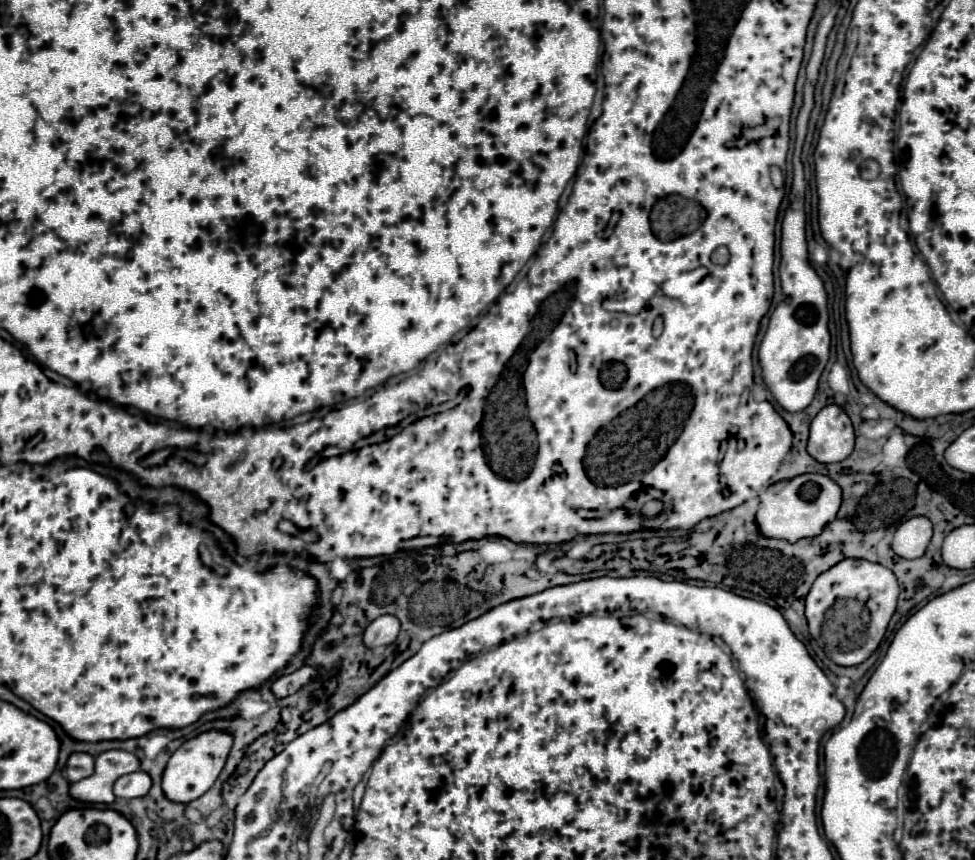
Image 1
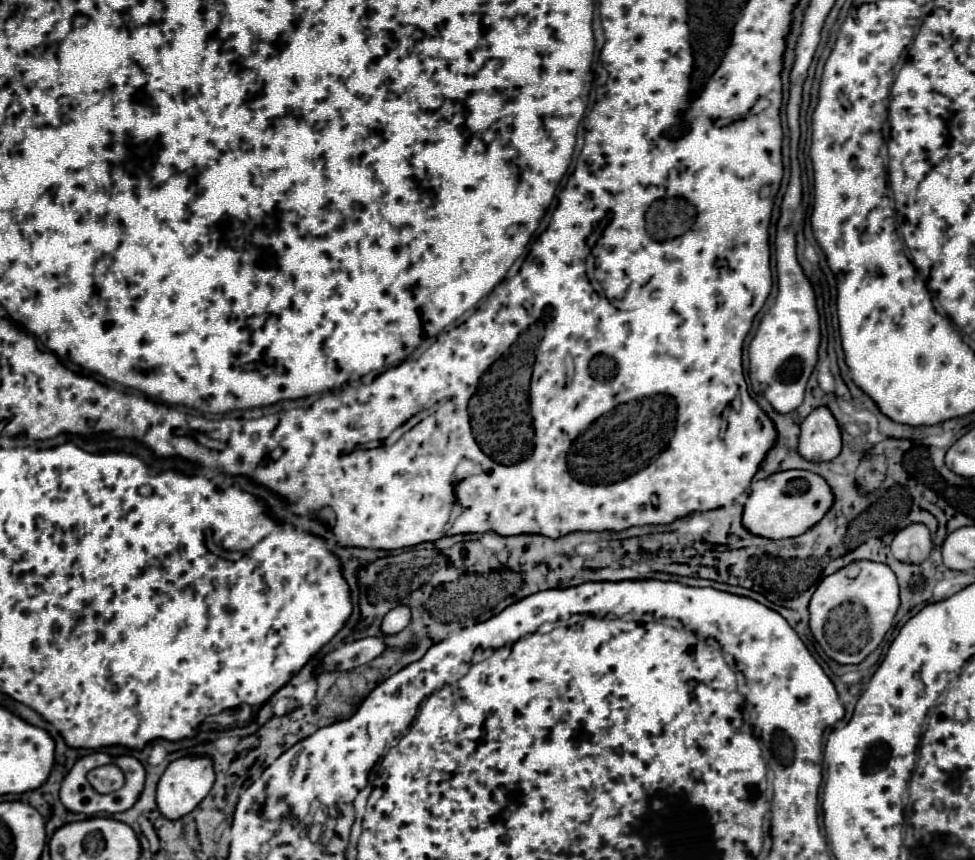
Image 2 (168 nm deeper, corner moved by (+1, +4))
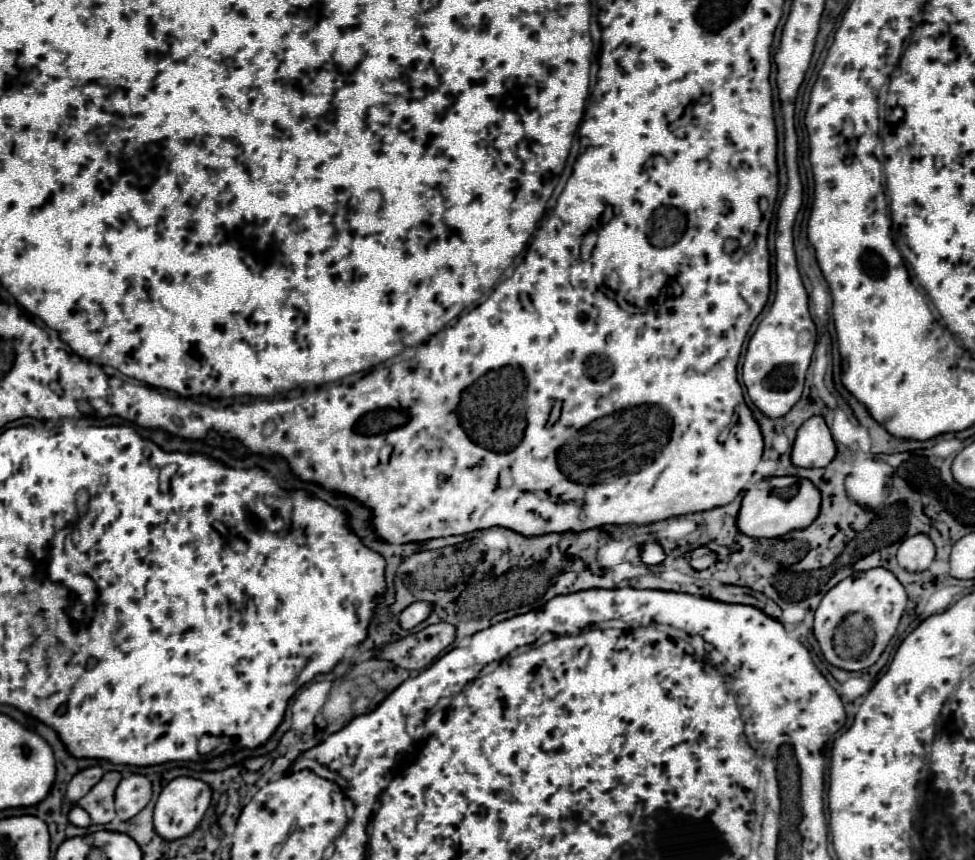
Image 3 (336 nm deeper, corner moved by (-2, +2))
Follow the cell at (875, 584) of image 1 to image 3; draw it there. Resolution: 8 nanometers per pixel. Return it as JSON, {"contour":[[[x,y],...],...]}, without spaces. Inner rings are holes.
{"contour":[[[871,568],[869,572],[857,572],[857,576],[849,576],[845,578],[841,584],[837,584],[835,588],[831,588],[825,598],[821,600],[817,612],[815,612],[815,626],[813,626],[813,632],[815,632],[815,638],[823,650],[823,656],[829,664],[837,666],[837,668],[843,668],[843,670],[849,670],[849,672],[857,672],[857,670],[865,670],[869,666],[873,666],[879,656],[883,654],[885,646],[889,644],[891,636],[897,632],[897,626],[899,626],[899,620],[903,616],[903,610],[905,610],[905,604],[907,604],[907,594],[905,594],[905,588],[901,586],[901,582],[887,570],[887,568]],[[851,612],[867,612],[867,616],[871,616],[873,620],[873,630],[875,630],[875,646],[873,650],[867,654],[865,660],[843,660],[835,654],[833,650],[833,632],[835,632],[835,626]]]}

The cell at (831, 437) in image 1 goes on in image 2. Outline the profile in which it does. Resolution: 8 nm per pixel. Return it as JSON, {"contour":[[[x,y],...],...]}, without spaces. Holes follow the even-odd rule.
{"contour":[[[820,406],[802,422],[798,452],[810,462],[834,460],[842,450],[842,432],[834,414]]]}

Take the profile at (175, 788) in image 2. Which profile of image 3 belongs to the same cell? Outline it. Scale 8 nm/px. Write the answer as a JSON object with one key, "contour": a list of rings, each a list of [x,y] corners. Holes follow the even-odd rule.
{"contour":[[[185,776],[171,780],[163,788],[163,792],[159,794],[159,800],[155,804],[155,816],[153,816],[155,832],[163,840],[169,840],[169,842],[193,834],[195,828],[199,826],[199,822],[203,820],[203,814],[209,808],[209,802],[211,802],[211,788],[207,784],[203,784],[201,780],[185,778]]]}

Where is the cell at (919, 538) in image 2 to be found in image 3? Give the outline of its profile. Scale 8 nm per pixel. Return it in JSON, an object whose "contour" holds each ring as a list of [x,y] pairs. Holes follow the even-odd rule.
{"contour":[[[917,534],[917,536],[903,540],[899,546],[899,552],[897,552],[899,566],[903,566],[909,572],[927,570],[931,566],[933,558],[935,558],[935,546],[929,540],[929,536],[925,536],[925,534]]]}

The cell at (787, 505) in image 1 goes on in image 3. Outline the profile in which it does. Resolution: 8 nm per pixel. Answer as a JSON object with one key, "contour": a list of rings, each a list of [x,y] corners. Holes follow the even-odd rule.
{"contour":[[[795,476],[765,478],[743,494],[737,514],[737,528],[741,534],[747,534],[751,538],[777,538],[791,530],[807,528],[817,518],[819,504],[821,494],[809,480]]]}

